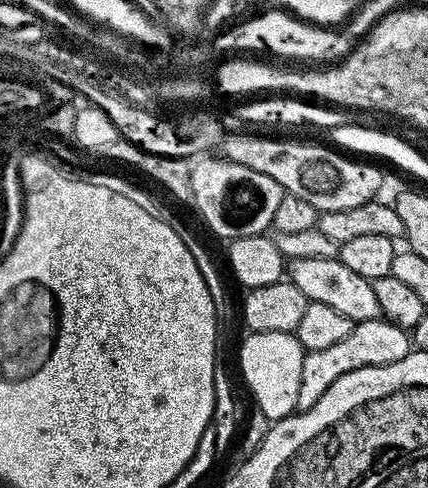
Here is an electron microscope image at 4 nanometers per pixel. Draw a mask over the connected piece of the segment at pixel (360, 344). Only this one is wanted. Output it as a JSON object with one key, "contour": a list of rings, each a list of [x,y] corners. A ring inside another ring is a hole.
{"contour":[[[378,318],[376,320],[356,321],[347,334],[335,342],[335,346],[327,346],[327,350],[311,350],[306,352],[303,358],[303,374],[299,374],[299,398],[297,399],[297,412],[302,413],[311,410],[343,374],[354,372],[360,368],[374,368],[391,362],[399,362],[408,356],[411,351],[411,336],[406,329],[393,324],[390,320]]]}

